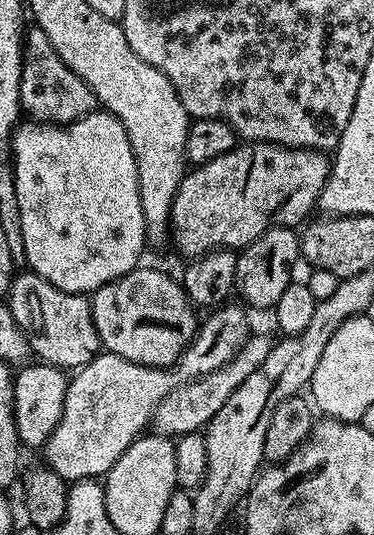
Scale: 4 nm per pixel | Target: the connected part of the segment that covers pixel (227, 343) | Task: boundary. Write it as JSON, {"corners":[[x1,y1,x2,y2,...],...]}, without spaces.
{"corners":[[224,304,206,319,191,341,181,352,178,362,170,368,133,364,125,356,100,352,89,364,78,367,68,381,65,408,57,428,42,447,46,465,68,484,83,478,102,479,121,460,125,448,133,444,152,425,155,409,178,386,197,380,209,372,217,372,247,343,248,311,242,305]]}

